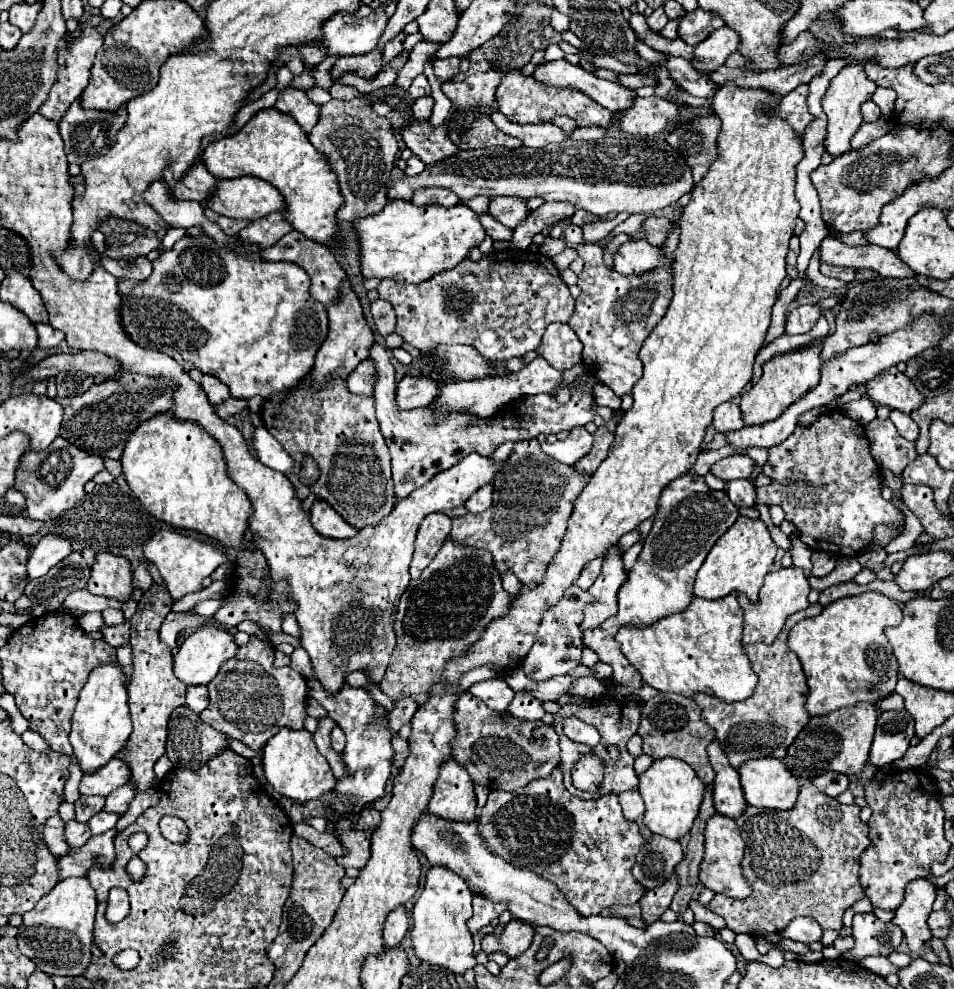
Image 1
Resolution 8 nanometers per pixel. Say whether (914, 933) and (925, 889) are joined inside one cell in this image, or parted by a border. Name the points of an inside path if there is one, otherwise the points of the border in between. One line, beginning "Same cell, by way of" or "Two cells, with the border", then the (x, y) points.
Same cell, by way of (911, 930)

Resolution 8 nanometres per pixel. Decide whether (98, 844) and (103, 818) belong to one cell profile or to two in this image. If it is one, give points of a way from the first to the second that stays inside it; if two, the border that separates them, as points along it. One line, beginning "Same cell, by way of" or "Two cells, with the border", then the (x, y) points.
Two cells, with the border (92, 835), (100, 835), (101, 833), (106, 833), (107, 831), (110, 831), (111, 829), (115, 828)

